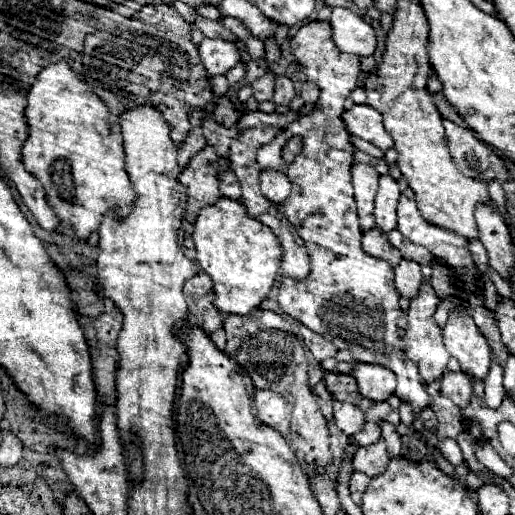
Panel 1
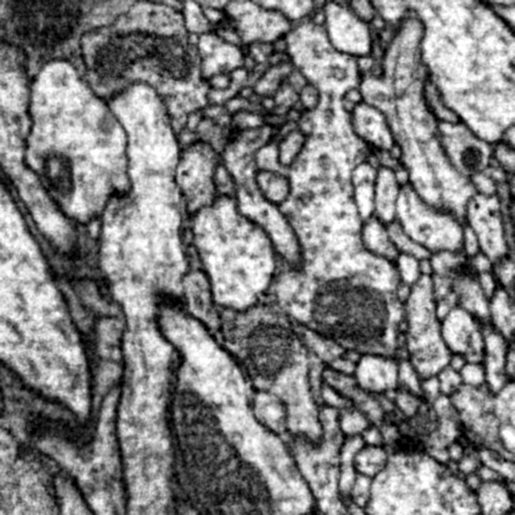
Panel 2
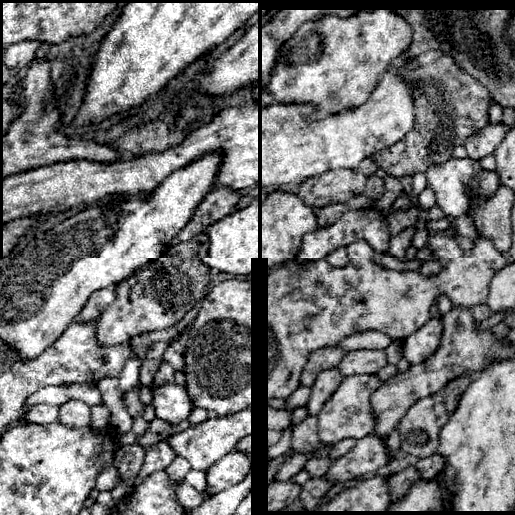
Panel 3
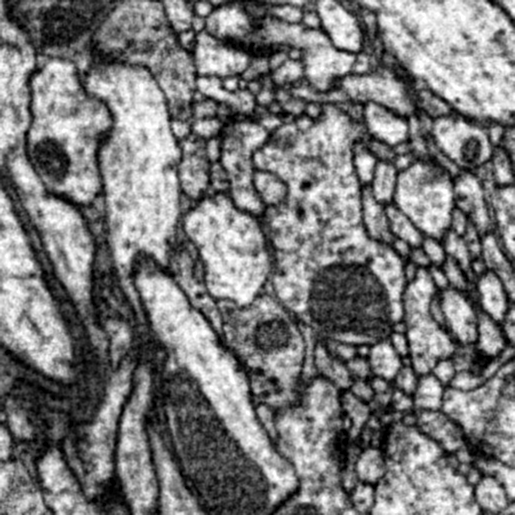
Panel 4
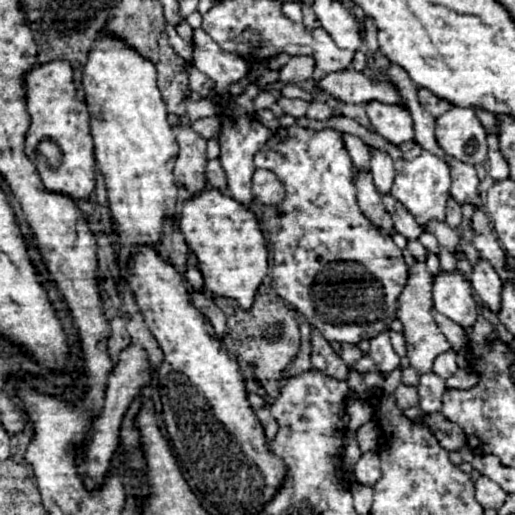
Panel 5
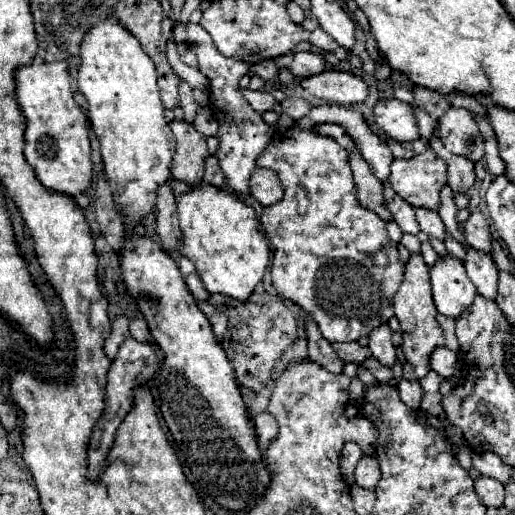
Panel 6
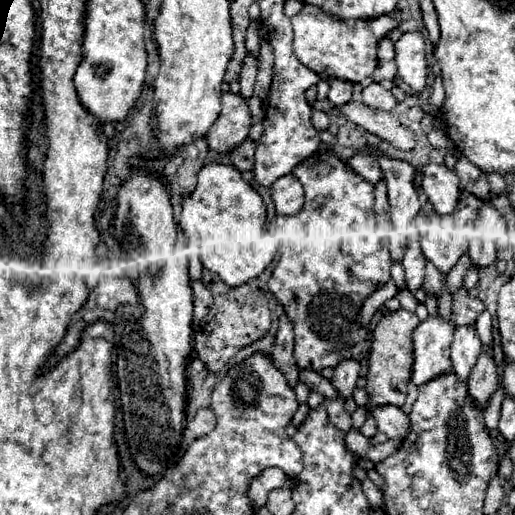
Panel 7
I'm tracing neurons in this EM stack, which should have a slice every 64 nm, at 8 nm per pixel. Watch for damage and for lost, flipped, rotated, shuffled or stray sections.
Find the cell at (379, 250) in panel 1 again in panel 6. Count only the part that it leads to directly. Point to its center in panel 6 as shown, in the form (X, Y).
(369, 189)

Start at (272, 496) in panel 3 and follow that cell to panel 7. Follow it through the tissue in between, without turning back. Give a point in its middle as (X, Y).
(466, 347)

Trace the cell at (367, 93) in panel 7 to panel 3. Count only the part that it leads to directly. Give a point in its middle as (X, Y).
(445, 249)

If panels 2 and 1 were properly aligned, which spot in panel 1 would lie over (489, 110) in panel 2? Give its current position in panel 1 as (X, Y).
(489, 110)

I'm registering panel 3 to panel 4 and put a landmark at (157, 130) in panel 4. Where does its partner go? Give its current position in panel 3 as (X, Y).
(364, 141)

